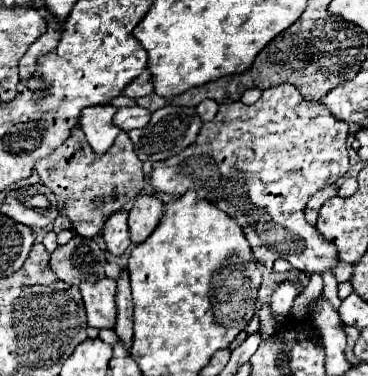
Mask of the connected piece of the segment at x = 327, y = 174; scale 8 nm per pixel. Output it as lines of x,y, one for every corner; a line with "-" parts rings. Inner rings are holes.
280,84
264,90
260,100
252,106
246,106
240,100
220,104
216,118
202,124
194,144
164,162
154,162
148,186
156,194
168,192
176,196
194,190
200,198
216,204
238,222
254,258
266,268
272,268
276,258
284,258
302,272
334,272
340,262
338,250
304,220
304,206
320,188
336,184
348,172
346,138
348,124
336,120
322,104
304,100
292,84

